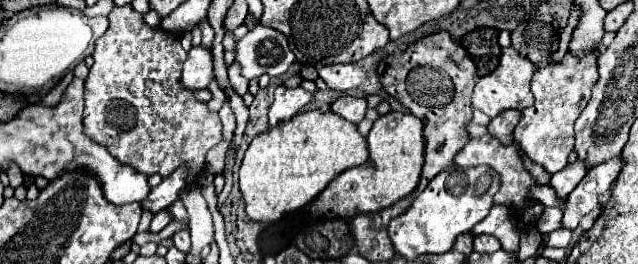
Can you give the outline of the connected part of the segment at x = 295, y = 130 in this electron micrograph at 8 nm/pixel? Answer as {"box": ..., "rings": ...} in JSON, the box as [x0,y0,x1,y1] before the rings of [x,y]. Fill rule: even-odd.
{"box":[239,112,369,222],"rings":[[[299,112],[289,122],[269,128],[261,136],[255,136],[245,152],[239,168],[239,188],[245,200],[245,212],[255,222],[273,222],[285,212],[293,212],[311,202],[337,174],[351,166],[359,166],[369,158],[367,140],[357,132],[357,126],[343,120],[333,112]]]}

